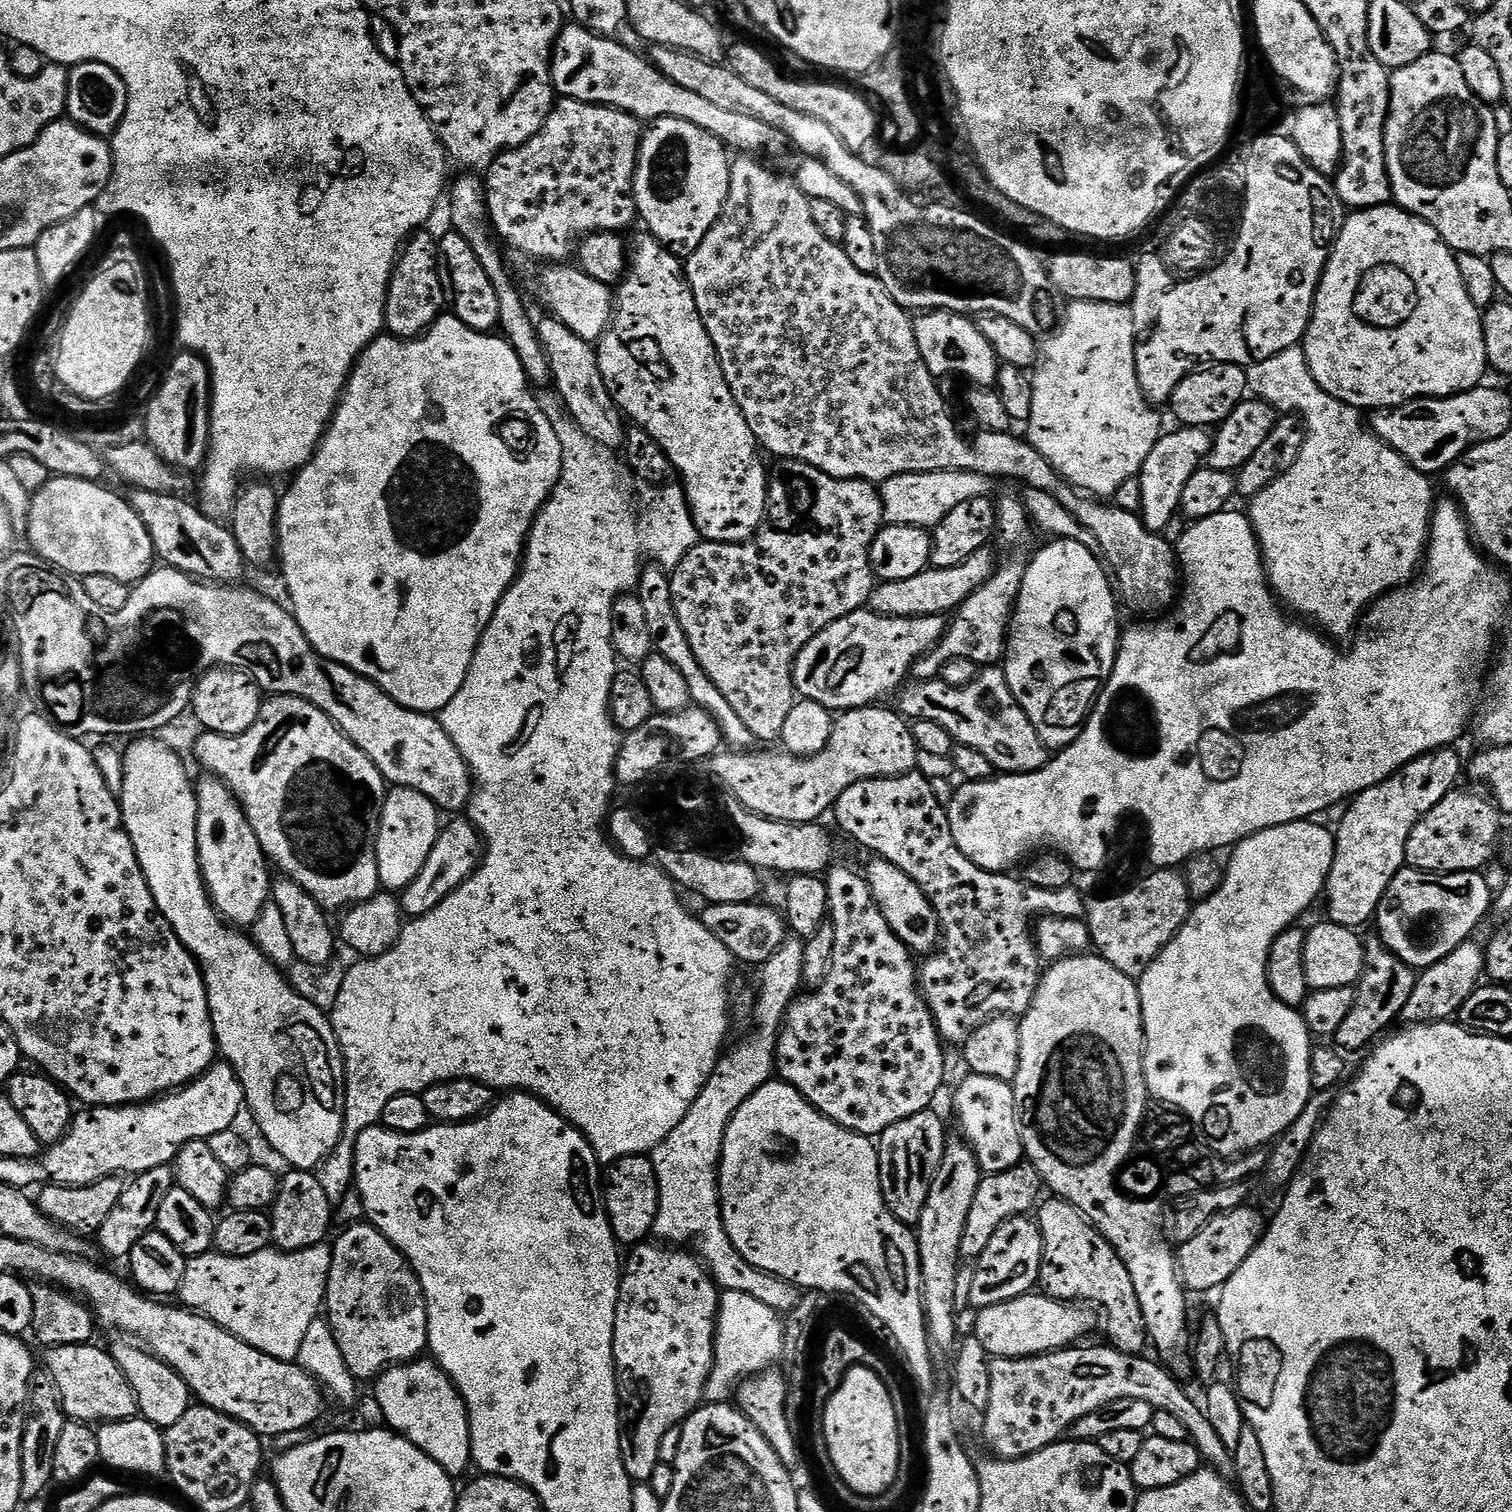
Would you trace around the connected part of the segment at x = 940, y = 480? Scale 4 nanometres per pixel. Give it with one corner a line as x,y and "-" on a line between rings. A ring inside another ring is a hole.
931,472
930,474
902,474
879,485
880,497
884,503
884,519
888,524
918,526
929,530
935,528
950,510
970,498
988,496
991,493
993,477
973,472

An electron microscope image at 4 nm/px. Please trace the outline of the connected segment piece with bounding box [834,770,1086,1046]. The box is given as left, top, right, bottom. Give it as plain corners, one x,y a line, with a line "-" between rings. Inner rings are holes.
913,770
905,776
854,782
854,786
842,790
837,798
834,815
838,827
845,828
862,847
869,848
879,859
898,866
898,870
906,873
934,906
936,917
940,919
942,943
925,959
929,960
919,969
918,983
945,1045
963,1045
974,1030
995,1016
1023,1017
1030,1010
1042,975
1042,961
1034,939
1034,921
1041,916
1081,919
1085,893
1080,893
1076,886
1040,889
1023,879
1015,880
1012,874
988,872
978,867
954,842
948,809
943,803
940,805
931,782
920,770

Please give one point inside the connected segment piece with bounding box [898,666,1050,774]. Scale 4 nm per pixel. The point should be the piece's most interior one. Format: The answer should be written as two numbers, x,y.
984,715

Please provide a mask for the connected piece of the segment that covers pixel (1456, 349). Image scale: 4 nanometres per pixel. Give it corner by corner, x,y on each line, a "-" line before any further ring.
1395,203
1383,204
1377,208
1362,208
1343,217
1332,251
1316,287
1316,301
1312,307
1312,317
1302,341
1306,354
1306,362
1310,366
1310,374
1334,398
1346,402
1361,410
1377,408
1396,408
1399,404
1407,404
1410,400
1418,400
1426,396
1456,396
1460,392
1469,392
1471,388
1481,387
1484,372
1489,371
1486,358
1486,338
1482,334
1484,321
1481,309
1470,302
1470,294
1466,294
1466,286
1462,286
1462,274
1458,274
1457,253
1449,248
1448,243
1440,237
1438,230
1430,226
1422,218
1410,214

